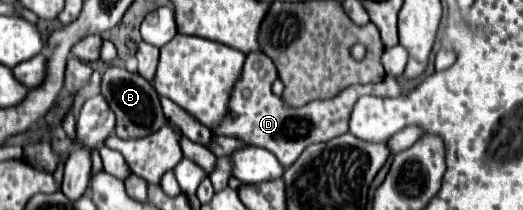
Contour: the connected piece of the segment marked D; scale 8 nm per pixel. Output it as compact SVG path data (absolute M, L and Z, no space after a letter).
M262 51L248 53L242 77L238 79L232 91L230 113L224 119L224 123L220 123L218 129L214 129L214 135L232 135L244 139L248 145L264 147L270 153L274 153L284 167L290 167L308 145L324 143L334 139L336 135L348 133L348 117L362 95L380 95L380 97L402 95L400 81L394 75L386 75L386 79L382 79L380 83L350 85L342 89L342 93L330 99L318 99L304 107L290 107L284 103L284 99L272 93L272 83L276 79L278 79L276 65L266 53Z

